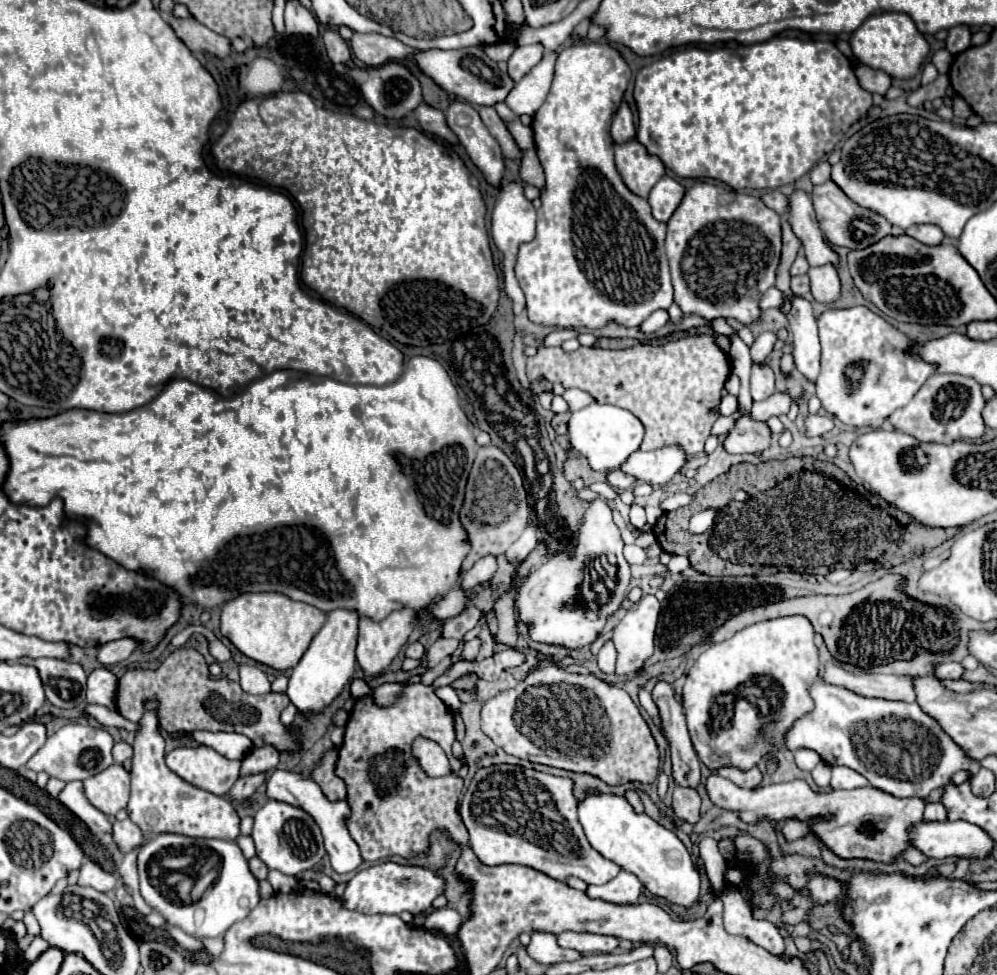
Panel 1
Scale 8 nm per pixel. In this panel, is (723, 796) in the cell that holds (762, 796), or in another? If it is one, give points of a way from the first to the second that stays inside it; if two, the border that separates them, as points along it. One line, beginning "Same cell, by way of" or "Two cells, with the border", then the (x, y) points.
Same cell, by way of (743, 797)

